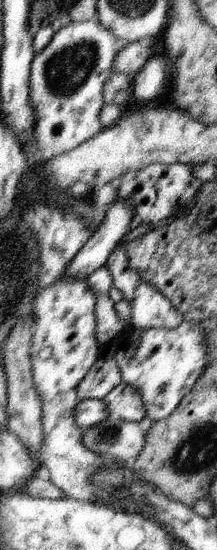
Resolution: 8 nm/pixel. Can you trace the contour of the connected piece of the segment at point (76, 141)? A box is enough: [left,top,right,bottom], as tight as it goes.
[24,17,116,167]

